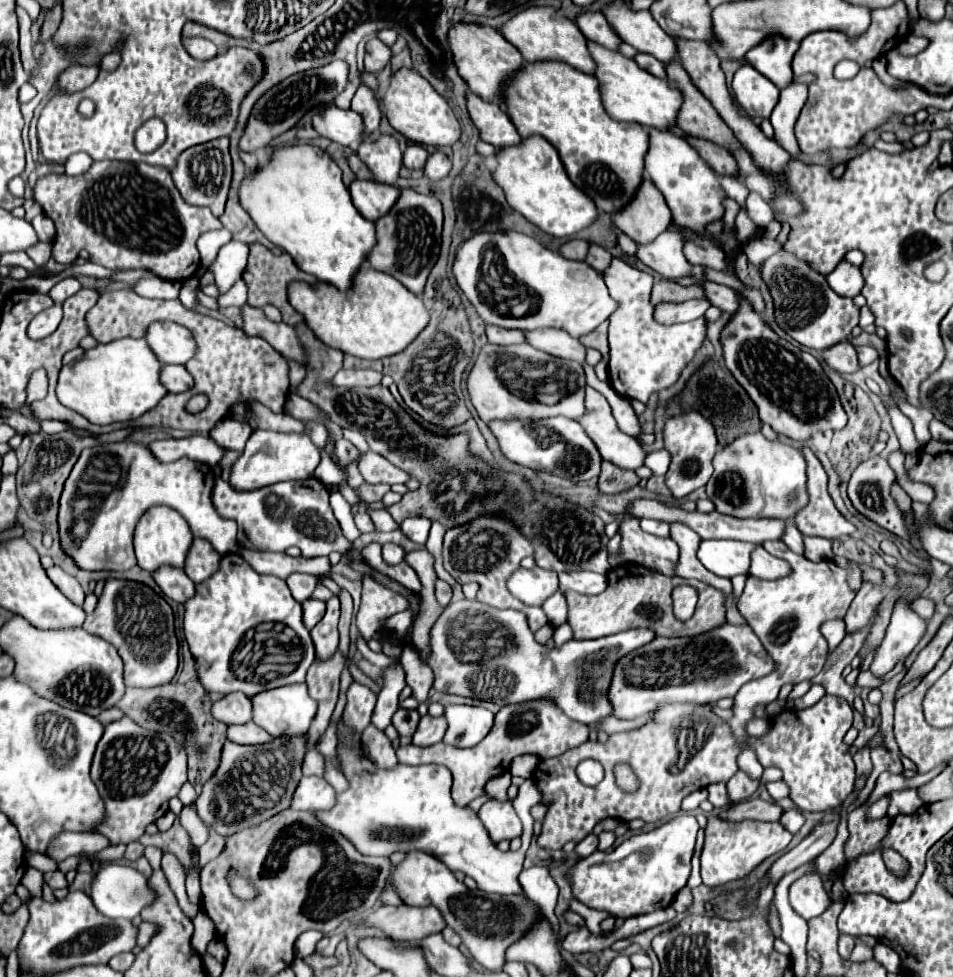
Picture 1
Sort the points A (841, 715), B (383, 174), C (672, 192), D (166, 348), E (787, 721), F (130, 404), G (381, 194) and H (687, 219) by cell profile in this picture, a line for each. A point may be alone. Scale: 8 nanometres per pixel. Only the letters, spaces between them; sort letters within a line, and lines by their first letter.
A E
B
C H
D
F
G

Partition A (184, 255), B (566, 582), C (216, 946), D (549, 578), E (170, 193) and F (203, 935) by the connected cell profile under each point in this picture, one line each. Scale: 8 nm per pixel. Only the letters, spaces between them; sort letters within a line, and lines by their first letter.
A E
B
C
D
F

